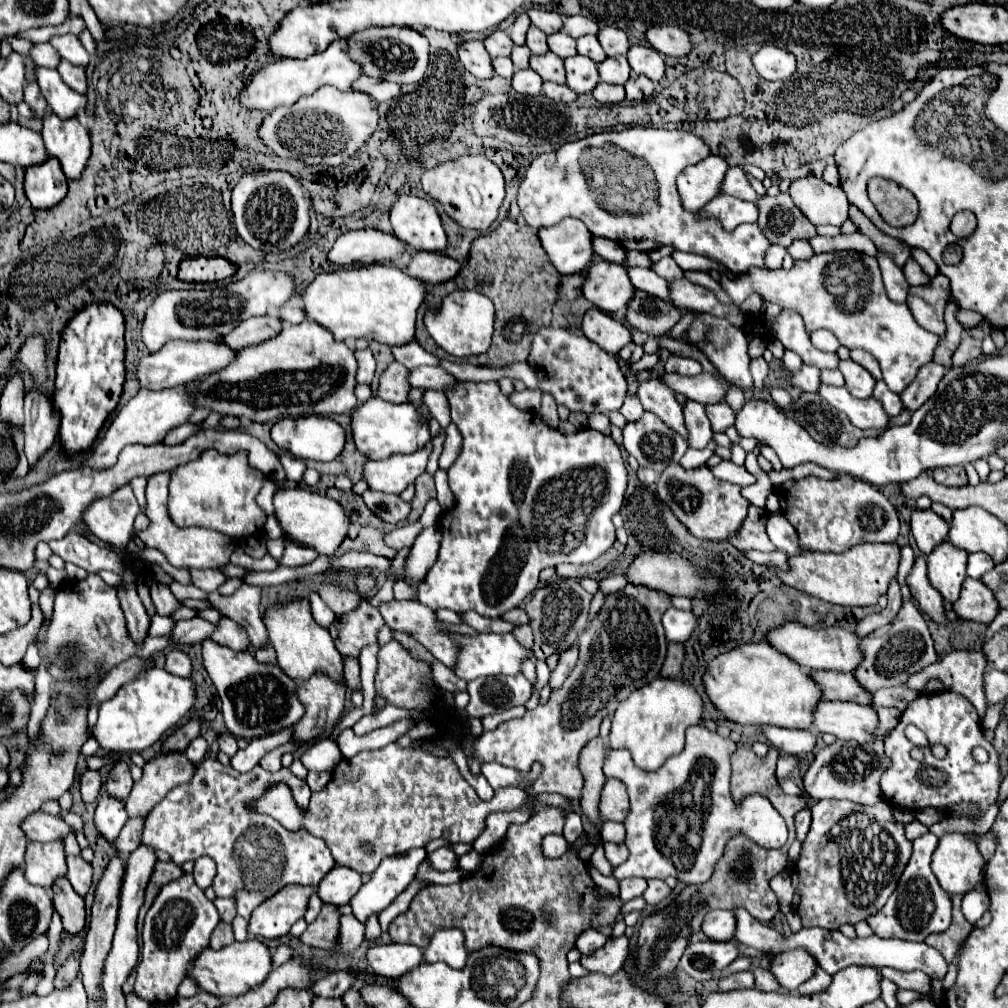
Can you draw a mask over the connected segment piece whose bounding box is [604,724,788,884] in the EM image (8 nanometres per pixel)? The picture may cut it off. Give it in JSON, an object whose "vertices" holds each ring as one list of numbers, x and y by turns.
{"vertices":[[696,724,686,730,686,746,680,754,670,756,656,772,640,772,628,752,624,750,608,750,604,762,604,774,612,778,620,778,630,794,630,814,624,820,626,840,624,844,630,850,628,860,614,868,614,878,624,880,632,876,640,878,668,878,674,876,684,884,704,884,714,874,718,860,724,856,724,848,728,840,738,834,752,838,758,846,766,850,782,848,788,840,788,828,784,818,774,810,768,798,758,794,748,796,748,800,734,800,730,794,730,754,736,750,736,744,730,738,722,738,716,732,710,732,706,726]]}

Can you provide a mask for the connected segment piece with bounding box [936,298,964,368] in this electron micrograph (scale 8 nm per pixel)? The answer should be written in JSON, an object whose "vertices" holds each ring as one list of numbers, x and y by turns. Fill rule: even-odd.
{"vertices":[[950,298,948,308,946,308,946,312,944,312,948,332,946,332,944,340,942,340,942,342,938,344,938,348,936,348,936,362,938,362,938,364,946,364,948,368,952,366,952,356,954,356,954,352,956,352,960,340,962,340,962,332,964,332,964,328,956,322,956,316,954,316,954,314,956,314,956,306,954,306,954,300]]}

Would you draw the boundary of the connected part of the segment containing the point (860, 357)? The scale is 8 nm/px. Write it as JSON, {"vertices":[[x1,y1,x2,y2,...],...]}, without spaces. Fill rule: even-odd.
{"vertices":[[852,350,852,352,850,352,850,358,852,358,854,362,858,362,858,364,862,364,862,366,876,378,876,381,882,379,882,372,878,360,876,360,870,352,864,352,864,350]]}

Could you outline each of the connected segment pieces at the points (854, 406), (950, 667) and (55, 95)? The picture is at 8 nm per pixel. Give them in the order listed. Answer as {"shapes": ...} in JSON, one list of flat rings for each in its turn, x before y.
{"shapes":[[[822,384,820,396,824,400,828,400,836,410,844,412,856,428,884,430,890,422,890,416,884,412,884,406,880,406,880,400,874,400,874,398,860,400,860,398,852,396,846,386,834,388,834,386]],[[958,650,958,652,950,652,946,654,944,658,940,658,936,664,924,668,924,672,918,672,916,676,910,676,910,680,906,682,906,688,908,690,914,690,914,692,924,692,926,690,926,684,928,680,932,678,938,678,946,690,950,692,956,692,960,696,968,698,976,712,980,714,980,718,984,716,986,712,986,696,984,696,984,672,988,668,988,660,986,660,986,654,984,652,976,652,976,650]],[[38,68,36,76,38,76,38,84,40,84,40,90,42,90,46,102,52,106,52,110,58,118,62,118,62,120,76,118,80,110,86,110,88,96,72,92,72,88,68,88,64,84,64,80,60,80,58,70]]]}

